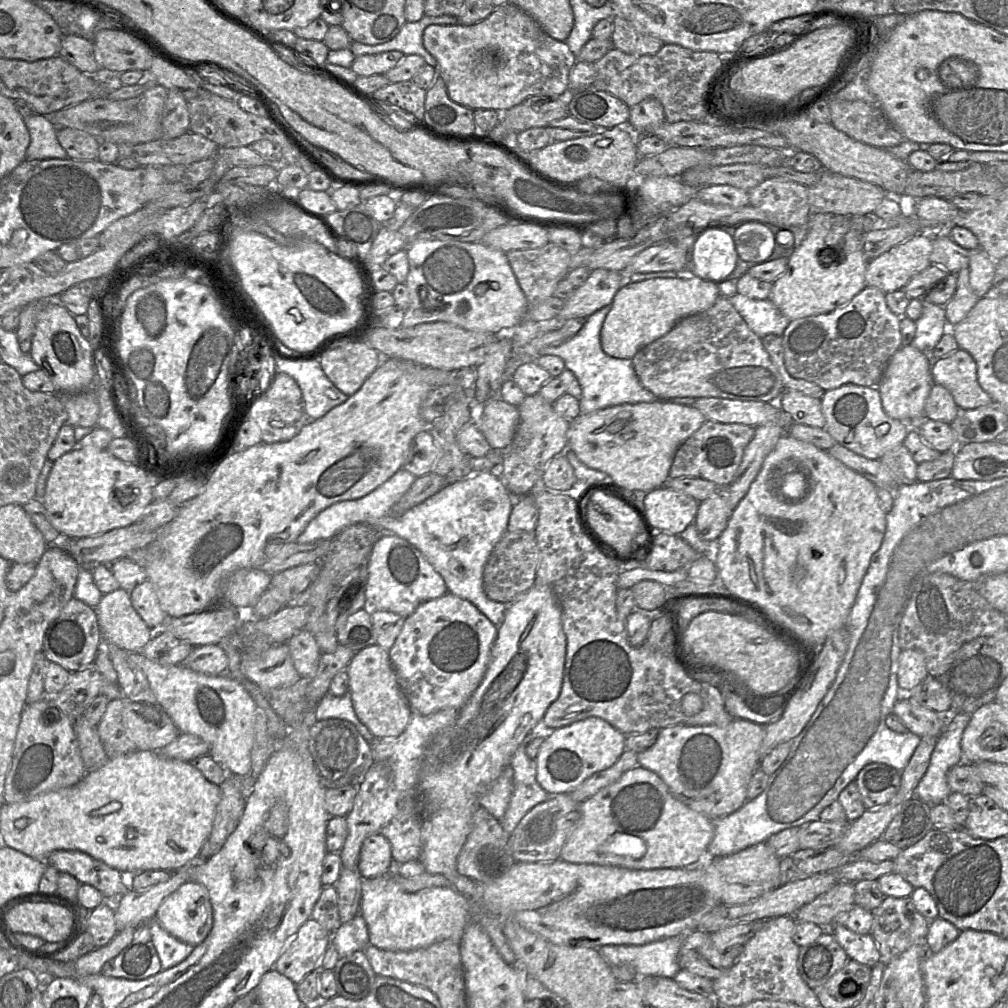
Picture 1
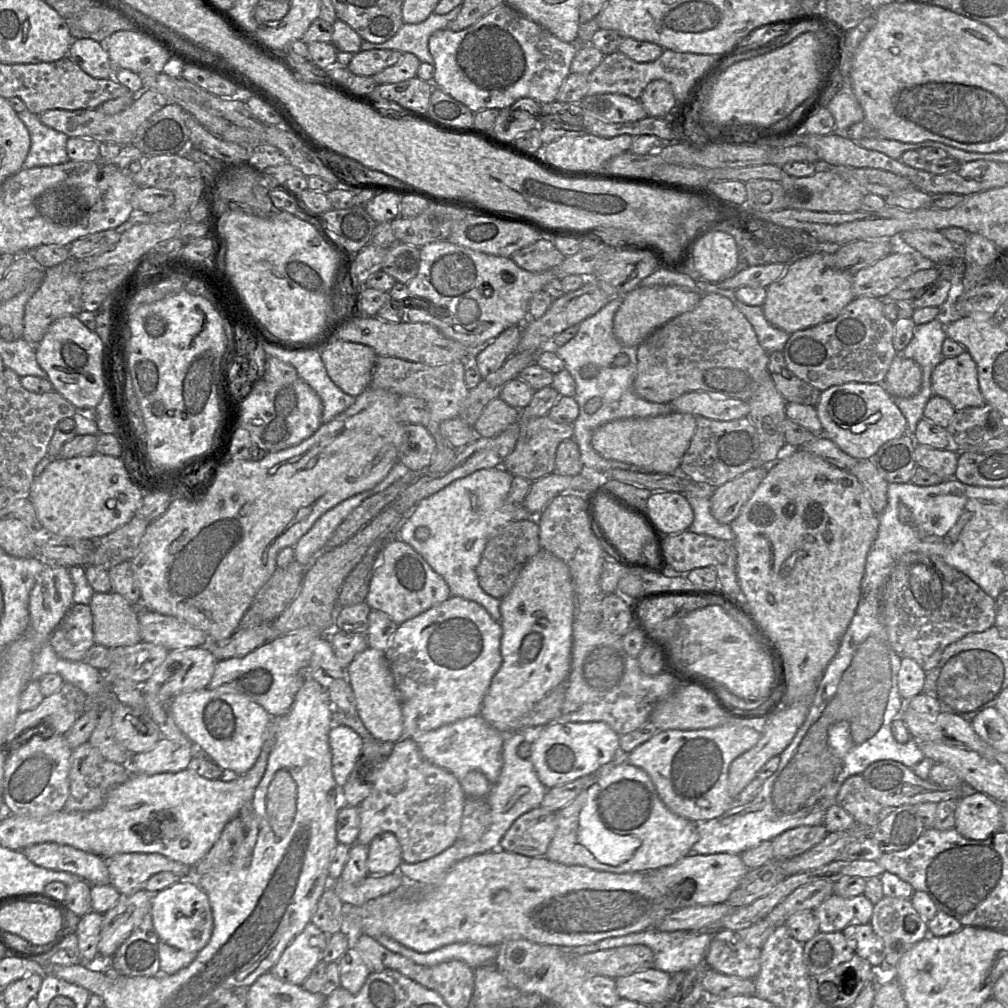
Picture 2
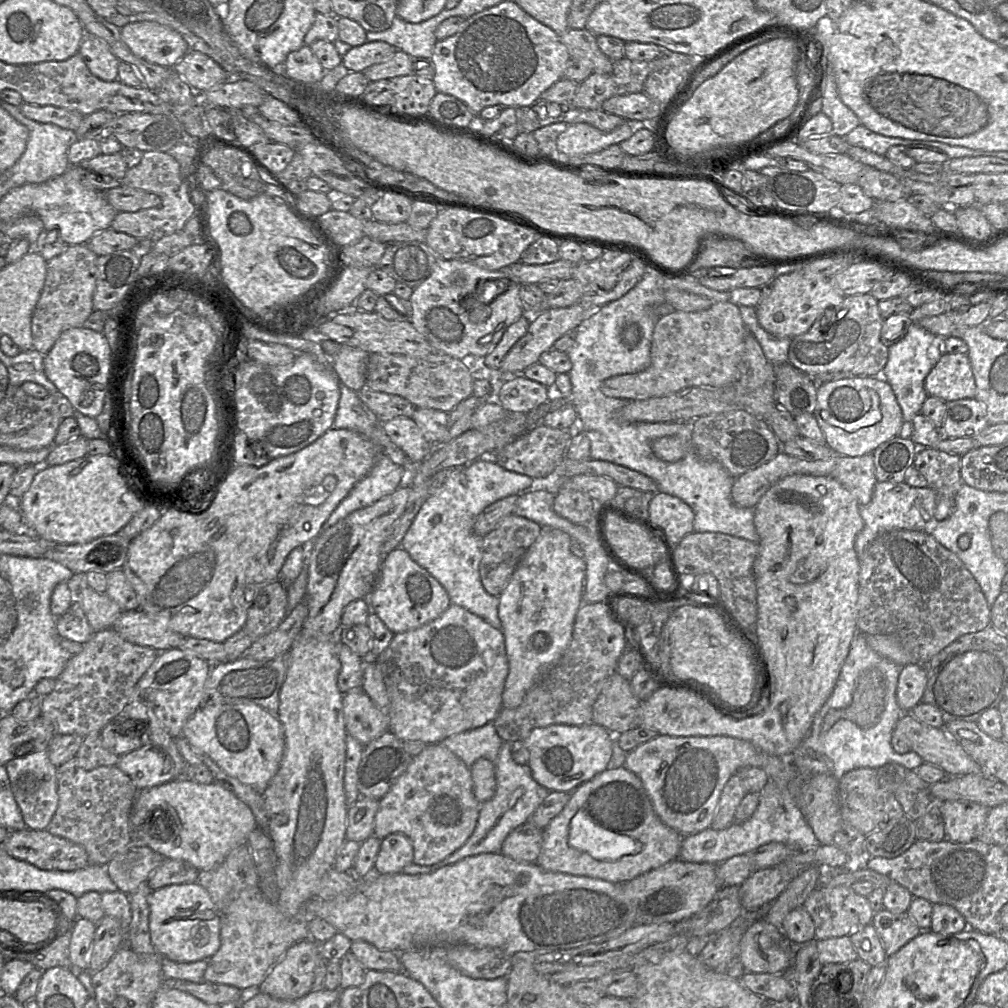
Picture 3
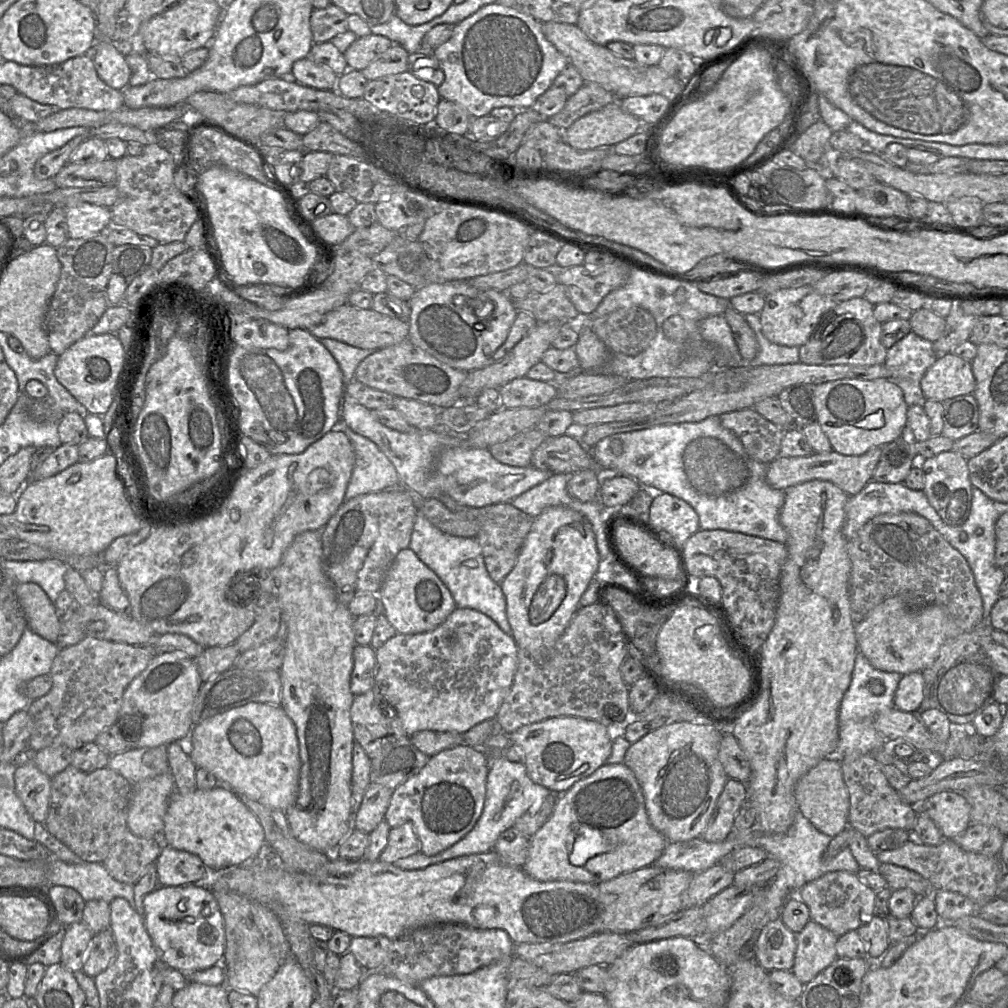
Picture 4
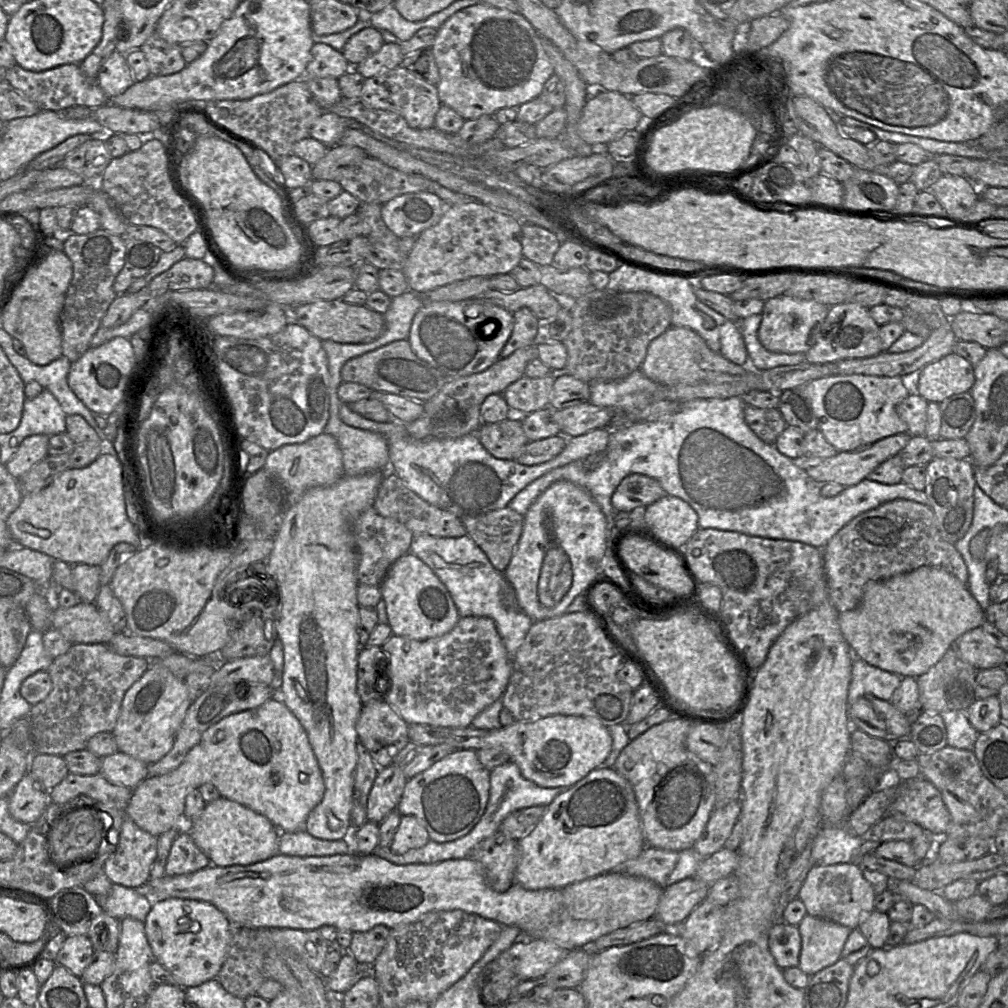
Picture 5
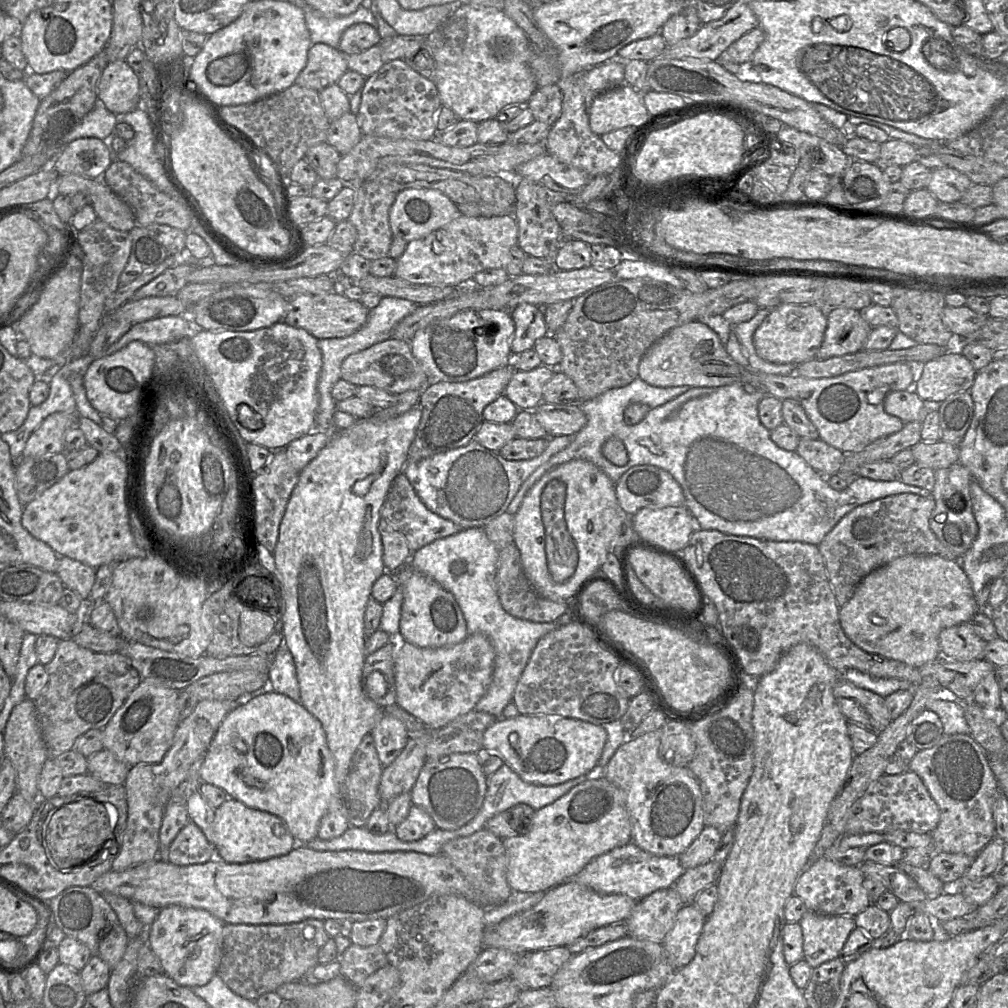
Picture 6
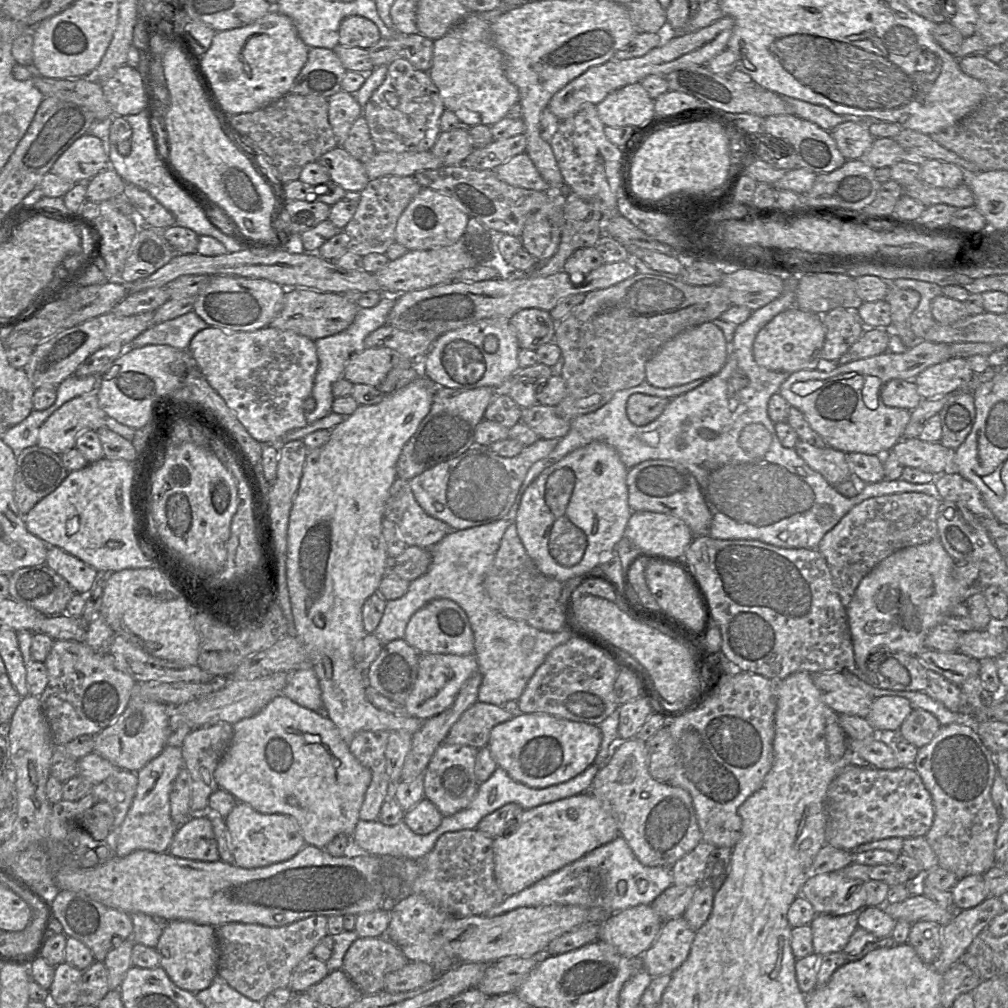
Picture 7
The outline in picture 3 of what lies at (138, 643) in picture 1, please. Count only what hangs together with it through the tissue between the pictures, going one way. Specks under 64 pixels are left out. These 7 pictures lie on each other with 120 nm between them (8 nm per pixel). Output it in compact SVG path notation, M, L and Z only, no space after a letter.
M89 587L80 593L80 605L93 633L112 628L123 612L106 594L99 594Z

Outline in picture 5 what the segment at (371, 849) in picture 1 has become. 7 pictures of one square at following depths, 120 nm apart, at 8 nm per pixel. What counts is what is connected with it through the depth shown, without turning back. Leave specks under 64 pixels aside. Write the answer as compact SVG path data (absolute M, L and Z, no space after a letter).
M402 815L399 827L389 845L395 854L423 847L429 841L427 830L412 815Z

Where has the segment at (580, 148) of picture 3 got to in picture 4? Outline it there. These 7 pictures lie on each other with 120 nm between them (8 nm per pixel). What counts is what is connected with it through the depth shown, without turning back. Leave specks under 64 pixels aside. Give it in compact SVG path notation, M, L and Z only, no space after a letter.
M616 100L562 130L562 141L578 150L614 146L639 132L639 128L640 120L624 112Z

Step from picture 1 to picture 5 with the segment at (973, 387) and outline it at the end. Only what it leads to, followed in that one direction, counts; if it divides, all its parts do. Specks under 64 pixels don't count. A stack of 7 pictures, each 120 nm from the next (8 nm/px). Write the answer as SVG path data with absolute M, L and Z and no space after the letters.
M954 351L919 371L919 395L928 402L941 403L948 397L970 392L975 383L975 366Z

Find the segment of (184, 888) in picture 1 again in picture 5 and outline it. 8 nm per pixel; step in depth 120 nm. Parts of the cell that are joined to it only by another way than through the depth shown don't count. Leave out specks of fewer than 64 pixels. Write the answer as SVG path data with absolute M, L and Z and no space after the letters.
M169 898L153 903L145 920L145 932L154 960L163 965L184 989L215 979L227 957L233 926L214 905Z

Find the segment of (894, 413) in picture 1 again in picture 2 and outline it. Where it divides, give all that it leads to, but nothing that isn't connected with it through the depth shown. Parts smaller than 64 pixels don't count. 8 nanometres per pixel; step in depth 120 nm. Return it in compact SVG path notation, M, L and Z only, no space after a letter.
M896 355L885 375L883 386L892 397L908 398L918 393L922 369L912 359Z

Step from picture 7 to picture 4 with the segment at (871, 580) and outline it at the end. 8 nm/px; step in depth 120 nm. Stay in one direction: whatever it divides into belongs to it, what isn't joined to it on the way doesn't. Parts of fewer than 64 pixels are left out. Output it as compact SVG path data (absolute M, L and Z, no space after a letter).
M891 597L877 605L866 618L855 624L857 649L876 669L902 676L921 672L936 659L941 646L964 633L938 605L910 608L901 597Z

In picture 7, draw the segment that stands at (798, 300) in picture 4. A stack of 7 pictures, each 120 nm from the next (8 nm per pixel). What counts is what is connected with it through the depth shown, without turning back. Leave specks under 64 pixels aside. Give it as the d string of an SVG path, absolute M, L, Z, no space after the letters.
M797 306L779 313L756 335L753 356L756 363L768 370L794 373L814 370L821 360L821 350L825 340L822 315L805 311Z

